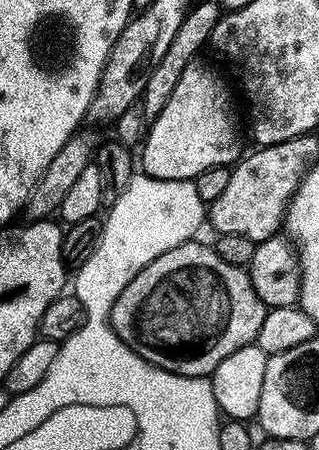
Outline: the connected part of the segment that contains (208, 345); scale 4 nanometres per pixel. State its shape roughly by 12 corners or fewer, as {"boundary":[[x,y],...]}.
{"boundary":[[189,241],[122,289],[144,362],[199,379],[255,344],[249,272]]}

